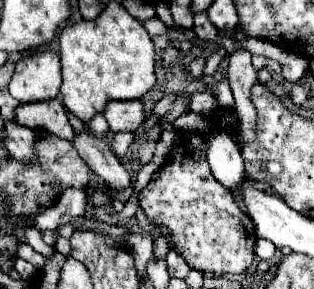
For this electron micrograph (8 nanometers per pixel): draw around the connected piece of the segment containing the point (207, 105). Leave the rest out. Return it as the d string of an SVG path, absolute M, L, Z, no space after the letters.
M195 93L191 97L191 111L199 115L209 115L217 107L217 101L211 93Z

